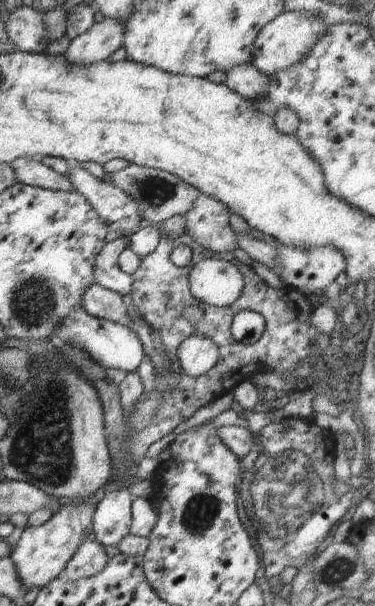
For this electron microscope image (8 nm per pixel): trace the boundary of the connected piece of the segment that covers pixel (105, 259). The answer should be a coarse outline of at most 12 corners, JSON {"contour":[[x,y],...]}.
{"contour":[[119,236],[103,245],[93,263],[95,284],[121,296],[130,293],[132,275],[117,262],[128,248]]}

